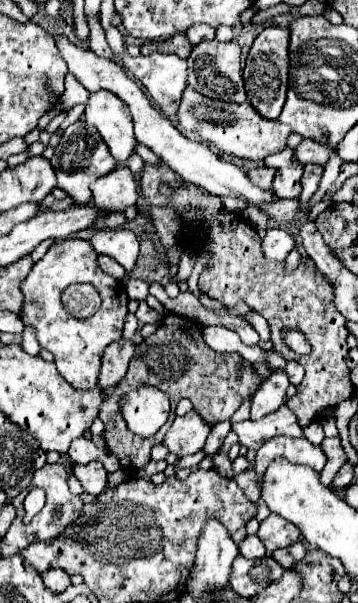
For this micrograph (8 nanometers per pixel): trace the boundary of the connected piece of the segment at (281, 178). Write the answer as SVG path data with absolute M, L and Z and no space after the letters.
M285 148L281 152L275 152L273 156L267 156L264 163L275 168L273 178L273 190L279 198L299 198L301 194L301 174L303 166L291 160L293 150Z

